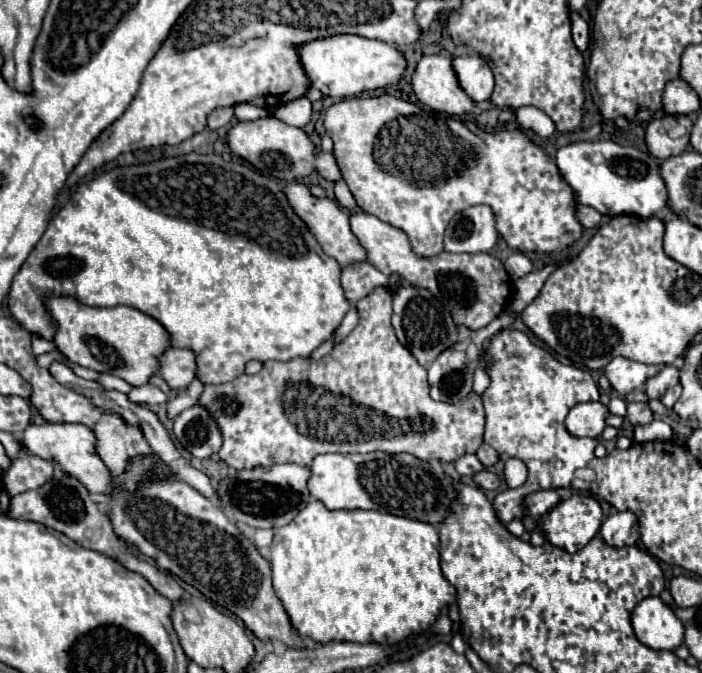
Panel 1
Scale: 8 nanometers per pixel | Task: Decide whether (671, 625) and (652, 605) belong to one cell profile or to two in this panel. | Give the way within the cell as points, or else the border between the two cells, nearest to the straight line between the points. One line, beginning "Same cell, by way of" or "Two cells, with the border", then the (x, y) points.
Same cell, by way of (671, 628), (659, 630), (658, 613)

